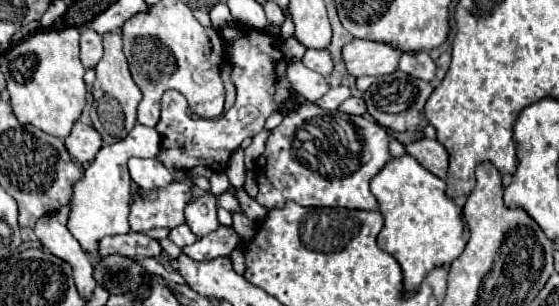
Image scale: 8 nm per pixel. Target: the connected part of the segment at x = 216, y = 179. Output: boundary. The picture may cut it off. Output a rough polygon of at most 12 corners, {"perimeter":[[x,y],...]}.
{"perimeter":[[213,173],[211,191],[213,195],[221,195],[229,189],[229,179],[225,173]]}

